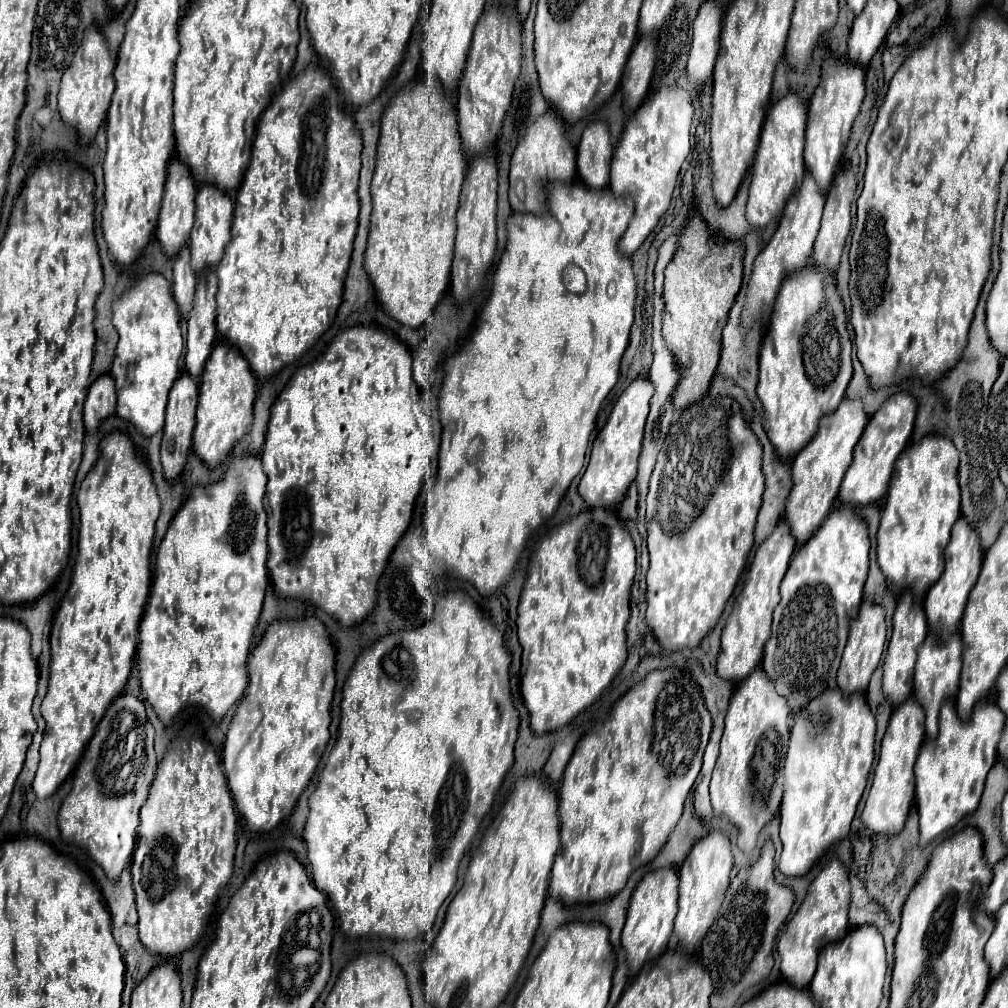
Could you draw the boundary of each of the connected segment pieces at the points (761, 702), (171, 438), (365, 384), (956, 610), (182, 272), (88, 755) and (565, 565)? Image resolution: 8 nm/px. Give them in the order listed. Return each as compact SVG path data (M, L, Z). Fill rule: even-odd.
M763 668L753 670L753 674L749 674L749 678L745 678L745 682L741 682L735 688L735 694L731 696L731 702L729 702L729 710L725 718L725 732L721 740L721 754L719 754L719 760L715 764L713 778L711 778L711 804L713 804L715 816L725 816L731 824L737 826L739 848L745 854L753 852L761 828L773 820L781 804L779 792L773 792L773 790L767 802L761 802L755 798L753 780L751 780L753 776L751 776L749 764L755 754L759 738L767 730L777 730L779 736L783 738L789 736L789 714L791 710L785 698L781 698L775 692L775 686Z
M181 374L181 378L177 378L177 382L173 384L173 390L169 392L169 402L167 402L167 422L165 422L165 432L163 432L163 444L161 444L161 464L163 464L163 476L173 482L185 462L187 462L187 454L191 448L191 436L193 436L193 428L195 428L195 408L197 408L197 382L193 382L193 378L189 378L189 374Z
M355 326L349 328L341 334L335 336L327 352L317 360L301 367L289 380L289 384L283 388L279 398L275 400L271 408L271 420L267 428L267 438L265 446L261 452L261 462L263 462L263 472L269 478L267 484L267 508L269 508L269 560L267 568L271 574L273 590L281 598L301 598L305 602L323 606L327 614L331 614L341 626L355 626L363 622L373 608L377 606L377 584L381 574L385 572L385 566L389 562L389 556L407 530L411 522L411 512L413 512L413 502L421 490L429 458L433 454L433 434L431 434L431 416L427 428L417 428L417 420L413 416L413 390L415 390L415 380L413 380L413 356L407 346L403 346L397 338L387 334L381 328L375 326Z
M959 518L953 526L951 532L951 542L945 548L945 572L941 574L941 578L929 588L927 596L925 596L925 614L927 614L927 622L929 628L935 634L941 636L951 636L953 632L959 630L961 624L961 616L969 598L969 592L973 588L973 584L979 578L981 572L981 562L983 562L983 550L979 544L979 536L977 532L965 522L965 518Z
M183 248L173 266L173 298L177 302L181 316L187 316L193 308L195 286L197 286L197 276L189 264L189 248Z
M121 694L107 710L103 720L99 722L73 778L73 788L65 798L59 810L59 828L61 836L67 842L73 842L85 848L95 864L99 864L107 878L117 882L121 872L129 866L131 854L137 840L137 826L139 826L139 808L145 804L149 796L151 782L157 770L157 756L153 750L153 736L155 730L151 722L147 722L145 704L133 694Z
M609 510L581 512L567 524L553 528L535 548L529 574L519 600L519 642L525 644L525 666L521 678L523 702L537 734L567 726L575 716L601 698L627 660L625 626L629 620L629 592L635 576L635 544L625 524Z

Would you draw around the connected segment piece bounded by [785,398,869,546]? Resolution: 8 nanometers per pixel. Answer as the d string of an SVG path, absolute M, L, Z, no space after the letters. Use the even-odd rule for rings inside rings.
M845 398L833 414L821 420L821 430L817 432L817 438L813 438L813 442L809 442L809 446L805 446L801 454L797 454L793 462L793 488L785 506L785 520L789 522L791 534L799 546L803 546L819 530L821 522L831 512L837 500L841 480L851 464L853 448L861 438L867 420L869 418L863 412L863 404L859 398Z

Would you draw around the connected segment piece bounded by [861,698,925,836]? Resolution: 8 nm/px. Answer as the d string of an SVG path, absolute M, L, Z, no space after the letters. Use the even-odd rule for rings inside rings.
M909 698L909 702L903 702L901 706L895 708L895 712L889 720L889 728L887 728L883 744L881 744L879 764L875 768L873 786L869 790L869 796L867 796L863 814L861 814L863 824L869 830L873 830L875 834L895 836L903 830L909 808L915 798L913 766L915 766L917 754L919 754L919 748L923 744L923 738L925 738L925 710L921 708L921 704L917 706L917 702L913 698Z

